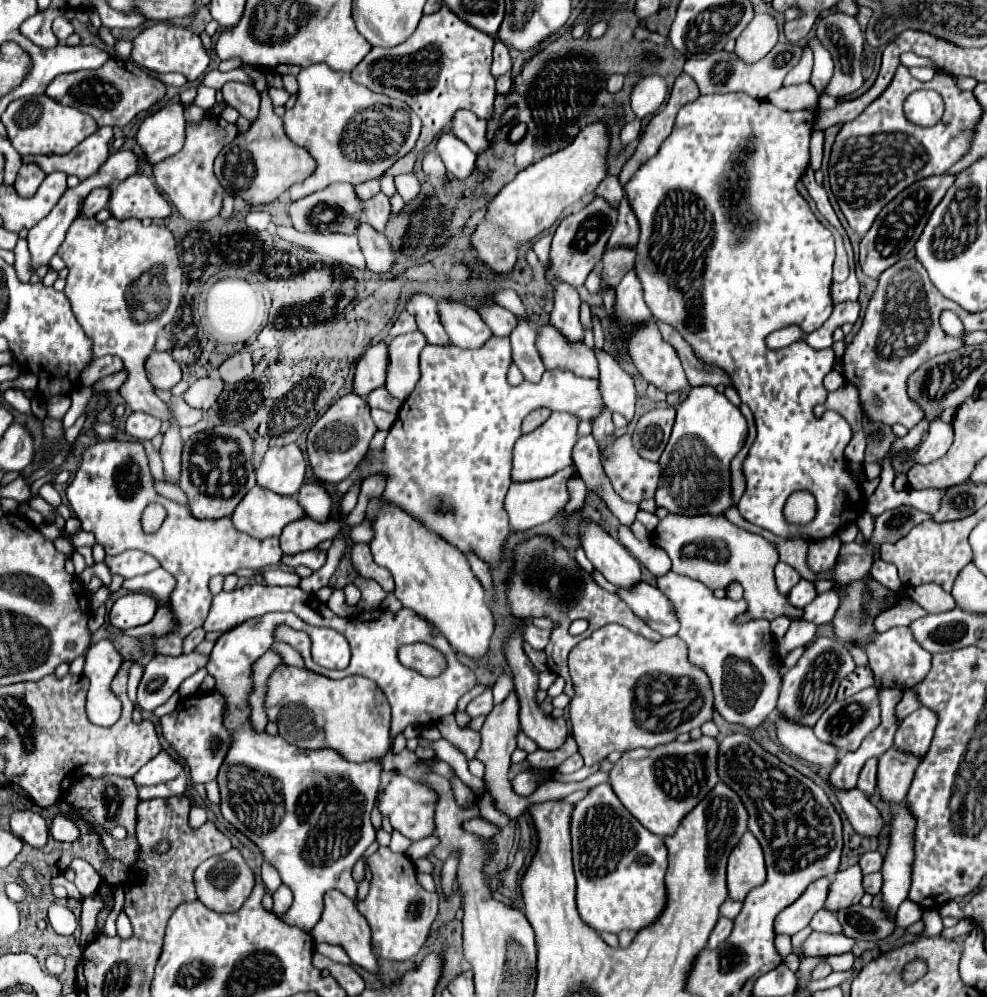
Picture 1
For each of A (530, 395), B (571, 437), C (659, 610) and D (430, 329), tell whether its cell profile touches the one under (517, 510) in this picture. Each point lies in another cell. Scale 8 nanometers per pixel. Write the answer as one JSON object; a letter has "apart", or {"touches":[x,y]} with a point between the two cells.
{"A":{"touches":[505,509]},"B":{"touches":[544,476]},"C":"apart","D":"apart"}

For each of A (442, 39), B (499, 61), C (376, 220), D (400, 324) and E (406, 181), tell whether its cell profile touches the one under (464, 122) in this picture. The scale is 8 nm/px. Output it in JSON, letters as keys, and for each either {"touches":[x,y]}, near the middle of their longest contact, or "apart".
{"A":{"touches":[466,110]},"B":"apart","C":"apart","D":"apart","E":"apart"}

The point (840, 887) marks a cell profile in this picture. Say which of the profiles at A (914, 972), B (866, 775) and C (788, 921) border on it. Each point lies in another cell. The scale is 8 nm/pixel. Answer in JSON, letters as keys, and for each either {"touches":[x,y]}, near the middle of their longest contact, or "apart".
{"A":"apart","B":"apart","C":{"touches":[827,893]}}

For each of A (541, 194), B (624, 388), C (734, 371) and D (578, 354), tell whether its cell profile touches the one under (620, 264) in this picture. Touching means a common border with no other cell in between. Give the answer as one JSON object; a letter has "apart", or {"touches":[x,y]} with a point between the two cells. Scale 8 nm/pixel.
{"A":"apart","B":"apart","C":{"touches":[635,257]},"D":"apart"}

